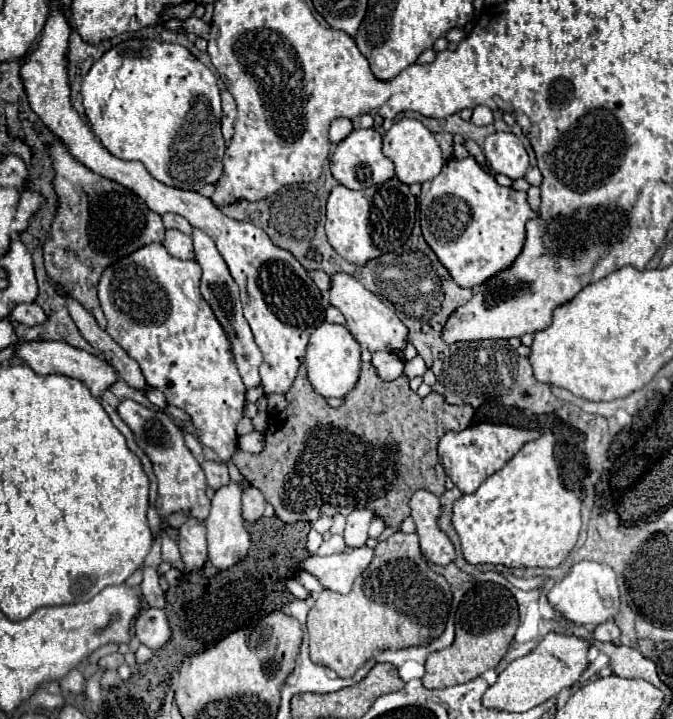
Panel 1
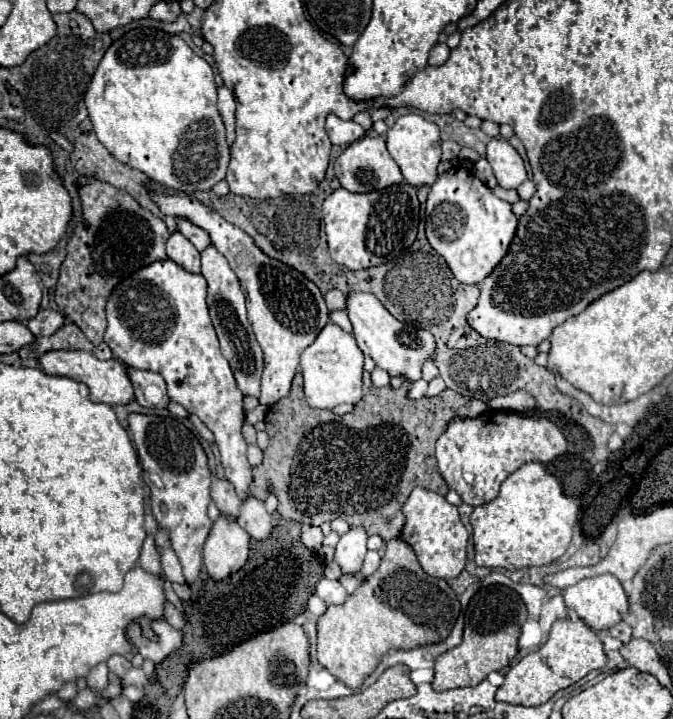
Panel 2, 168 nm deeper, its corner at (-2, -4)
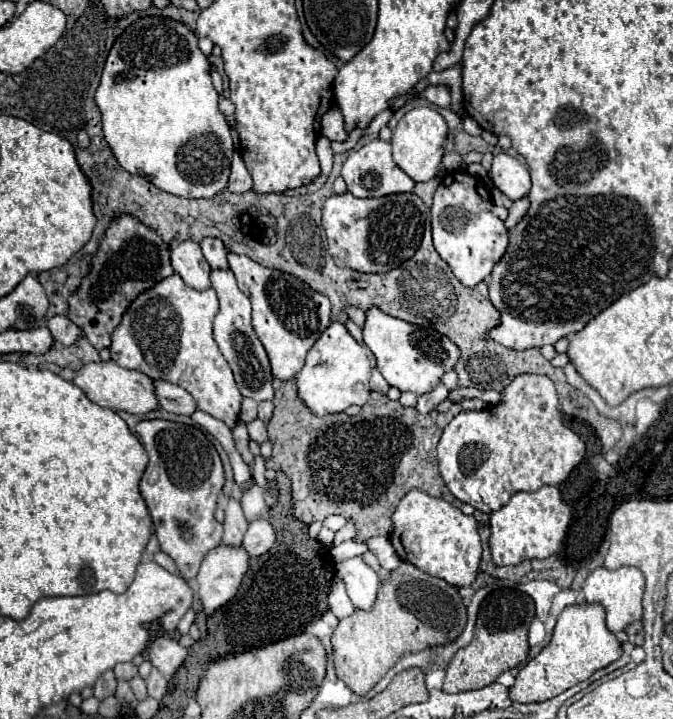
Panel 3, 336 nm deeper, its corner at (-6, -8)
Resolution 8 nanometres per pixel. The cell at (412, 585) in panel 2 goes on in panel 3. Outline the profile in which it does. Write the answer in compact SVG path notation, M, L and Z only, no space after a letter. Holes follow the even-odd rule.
M400 562L400 566L390 572L390 578L386 582L382 582L380 590L378 590L378 598L376 604L370 612L362 612L356 610L352 616L342 618L338 628L334 630L332 636L332 646L334 646L334 668L336 668L336 676L358 696L368 694L374 684L406 654L410 652L420 652L424 648L430 646L438 646L438 644L450 644L454 642L460 632L466 626L466 606L458 594L456 586L450 586L448 582L434 578L418 568L414 568L408 562Z

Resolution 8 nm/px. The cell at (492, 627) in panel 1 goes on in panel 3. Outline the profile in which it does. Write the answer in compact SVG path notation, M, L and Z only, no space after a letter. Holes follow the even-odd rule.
M498 588L498 590L490 592L488 598L480 606L476 630L474 630L474 640L470 642L470 646L460 648L454 654L454 658L450 660L450 664L446 668L446 678L444 678L442 690L448 694L454 694L454 692L484 688L484 686L490 686L502 672L512 670L518 664L522 664L528 658L528 626L532 620L534 620L534 600L528 594L524 594L518 588Z

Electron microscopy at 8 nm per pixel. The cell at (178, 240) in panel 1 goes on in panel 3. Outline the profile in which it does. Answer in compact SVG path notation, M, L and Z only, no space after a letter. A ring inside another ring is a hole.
M186 240L172 248L172 268L174 272L194 290L210 288L210 264L206 262L200 246L192 240Z

